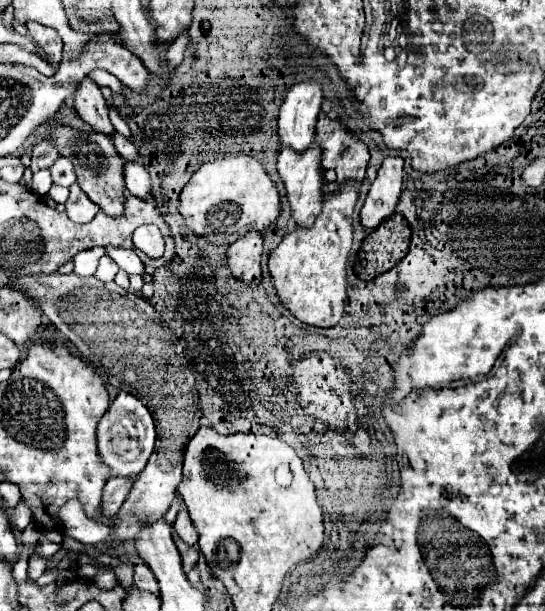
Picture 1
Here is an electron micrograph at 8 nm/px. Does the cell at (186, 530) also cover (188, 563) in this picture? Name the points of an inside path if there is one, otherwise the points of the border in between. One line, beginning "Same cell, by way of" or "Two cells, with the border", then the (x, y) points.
Two cells, with the border (173, 530), (177, 531), (177, 534), (180, 536), (180, 539), (184, 541), (184, 543), (187, 543), (189, 546), (193, 546)

